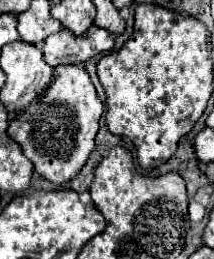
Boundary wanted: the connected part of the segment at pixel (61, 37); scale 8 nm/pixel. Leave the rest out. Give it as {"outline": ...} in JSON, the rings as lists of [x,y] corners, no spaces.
{"outline":[[[93,24],[83,34],[73,34],[63,26],[43,42],[43,54],[45,62],[55,68],[59,64],[81,64],[99,52],[113,50],[113,46],[115,36],[105,28]]]}

